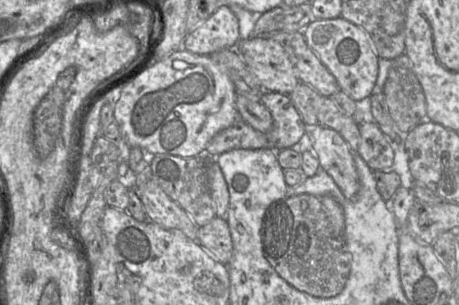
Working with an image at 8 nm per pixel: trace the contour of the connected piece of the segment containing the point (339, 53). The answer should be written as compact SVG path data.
M341 16L333 19L312 19L303 29L307 45L335 77L340 91L354 101L370 97L378 76L378 55L367 33Z

